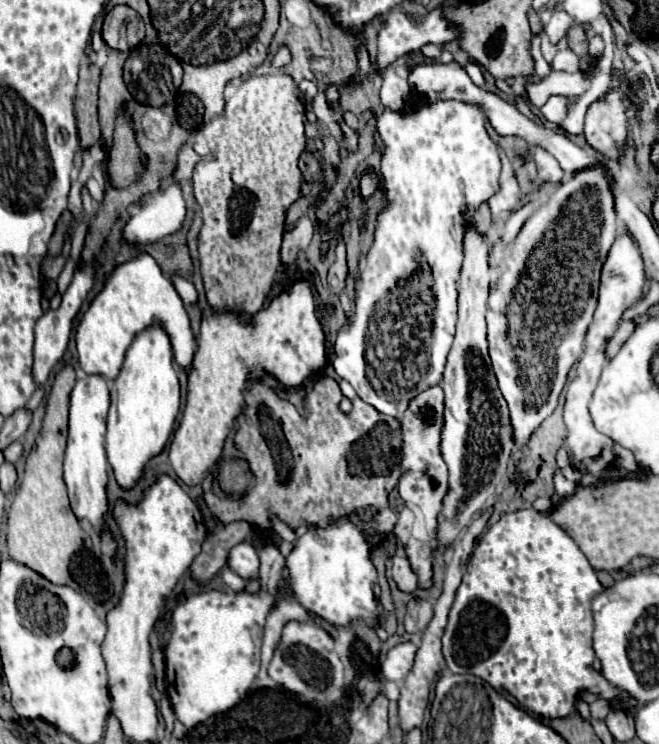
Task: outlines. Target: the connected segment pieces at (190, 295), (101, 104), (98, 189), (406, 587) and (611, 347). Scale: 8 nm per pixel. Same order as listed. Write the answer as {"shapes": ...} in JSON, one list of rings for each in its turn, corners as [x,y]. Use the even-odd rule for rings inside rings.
{"shapes":[[[[172,276],[172,284],[174,284],[174,288],[178,290],[178,294],[180,294],[180,298],[184,300],[184,304],[196,302],[198,294],[196,294],[196,288],[194,288],[194,284],[192,284],[190,280],[184,280],[184,278],[180,278],[180,276]]],[[[110,49],[109,57],[102,68],[98,92],[98,118],[102,124],[102,136],[110,142],[116,118],[116,106],[120,106],[122,96],[126,96],[123,67],[129,52]]],[[[98,168],[94,172],[94,176],[88,180],[88,190],[90,190],[90,196],[96,204],[100,204],[104,200],[104,192],[106,192],[106,186],[108,186],[108,180],[106,180],[106,174]]],[[[398,552],[394,558],[394,568],[392,568],[392,578],[396,580],[398,588],[404,592],[416,592],[418,588],[418,576],[414,574],[414,570],[410,568],[410,560],[404,552]]],[[[620,324],[620,328],[618,328],[618,330],[620,330],[620,334],[614,334],[614,336],[608,340],[608,348],[606,348],[606,356],[608,356],[608,358],[612,358],[612,356],[620,350],[620,344],[622,344],[622,342],[624,342],[624,338],[626,338],[626,334],[622,332],[622,328],[626,328],[626,326],[624,326],[624,324]]]]}

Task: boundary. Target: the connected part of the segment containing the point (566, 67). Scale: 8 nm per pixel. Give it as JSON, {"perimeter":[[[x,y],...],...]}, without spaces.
{"perimeter":[[[564,48],[554,56],[552,68],[554,70],[564,70],[564,72],[576,72],[580,68],[580,58],[570,48]]]}

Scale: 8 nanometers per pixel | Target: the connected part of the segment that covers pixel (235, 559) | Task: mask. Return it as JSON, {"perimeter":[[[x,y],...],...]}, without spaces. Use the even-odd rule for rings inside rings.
{"perimeter":[[[242,542],[230,550],[228,566],[246,582],[258,580],[258,552],[250,542]]]}

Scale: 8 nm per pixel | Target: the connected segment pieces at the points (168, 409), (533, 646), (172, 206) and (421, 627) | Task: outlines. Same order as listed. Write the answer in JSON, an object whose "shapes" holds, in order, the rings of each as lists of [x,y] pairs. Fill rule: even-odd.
{"shapes":[[[[154,324],[140,332],[126,352],[122,370],[110,388],[106,454],[114,478],[122,490],[132,490],[144,476],[144,466],[158,456],[170,434],[180,410],[180,384],[172,362],[172,348],[166,332]]],[[[534,508],[504,514],[480,538],[468,572],[456,590],[442,638],[442,654],[450,672],[474,674],[486,680],[494,690],[508,692],[522,708],[546,720],[574,712],[582,690],[602,694],[610,702],[624,696],[592,668],[592,600],[598,592],[602,592],[602,586],[594,568],[588,564],[576,542],[548,516],[536,512]]],[[[172,180],[164,190],[158,194],[152,194],[144,204],[136,204],[130,210],[130,218],[122,228],[122,242],[128,246],[146,246],[156,244],[158,240],[178,232],[182,228],[182,222],[186,218],[186,202],[182,196],[180,182]]],[[[412,598],[408,602],[408,612],[406,612],[406,618],[404,618],[404,628],[408,634],[418,634],[418,632],[424,632],[426,626],[430,624],[434,616],[434,608],[428,600],[424,598]]]]}

